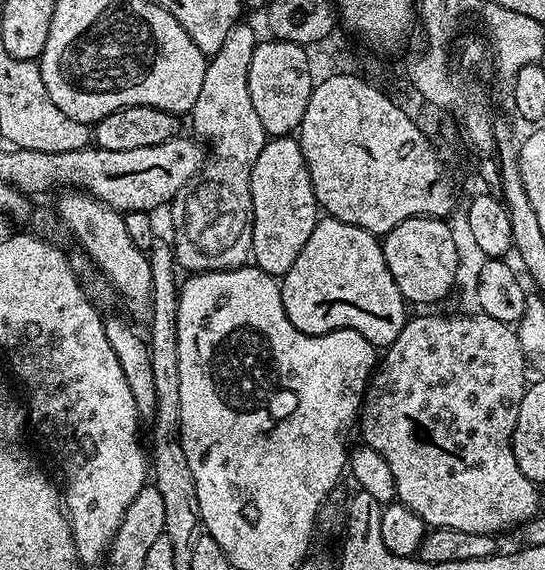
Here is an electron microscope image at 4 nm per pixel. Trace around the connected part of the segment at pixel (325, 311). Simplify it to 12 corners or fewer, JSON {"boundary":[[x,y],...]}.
{"boundary":[[320,217],[279,291],[306,334],[376,348],[409,317],[382,241]]}

